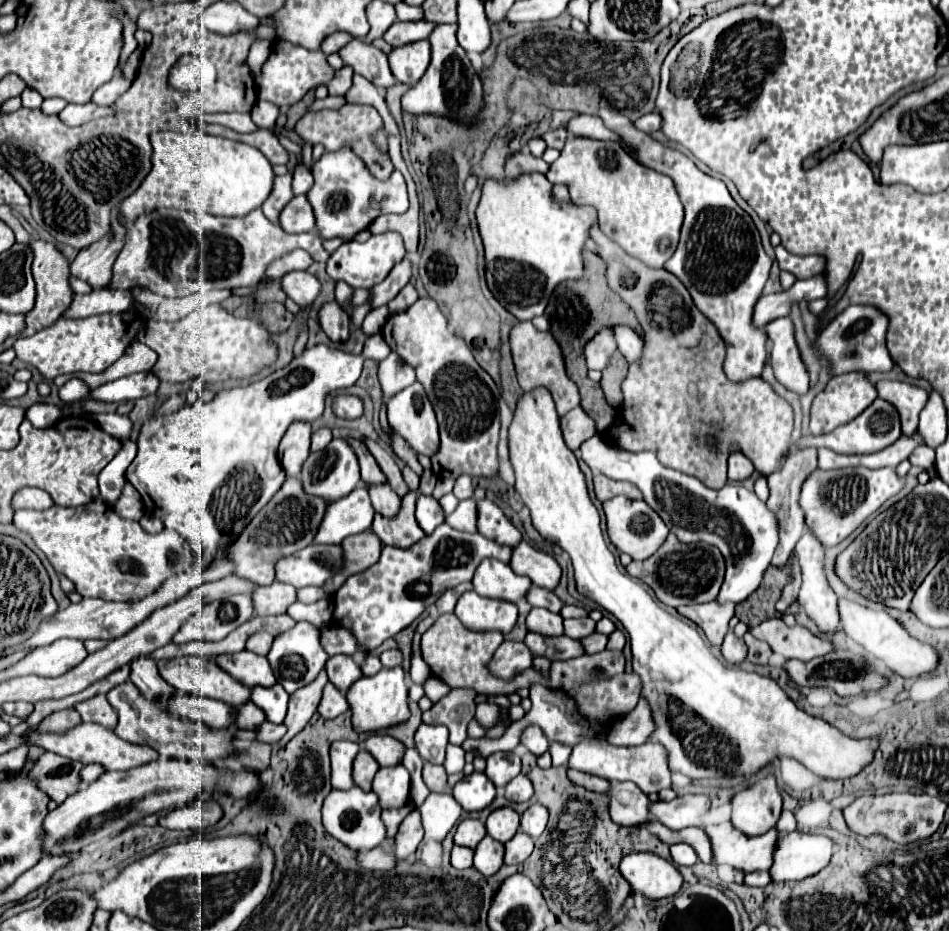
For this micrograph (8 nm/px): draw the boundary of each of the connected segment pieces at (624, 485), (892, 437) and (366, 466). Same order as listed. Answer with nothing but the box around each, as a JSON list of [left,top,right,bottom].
[[594,475,643,503],[794,399,902,455],[348,439,388,485]]

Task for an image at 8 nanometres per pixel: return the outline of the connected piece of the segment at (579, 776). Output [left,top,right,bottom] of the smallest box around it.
[568,769,610,793]

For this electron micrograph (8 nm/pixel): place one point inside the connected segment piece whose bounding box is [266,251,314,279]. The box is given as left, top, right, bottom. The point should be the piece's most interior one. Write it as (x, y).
(300, 260)

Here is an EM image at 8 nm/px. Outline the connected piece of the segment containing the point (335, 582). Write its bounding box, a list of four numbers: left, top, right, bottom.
[324,529,382,593]

